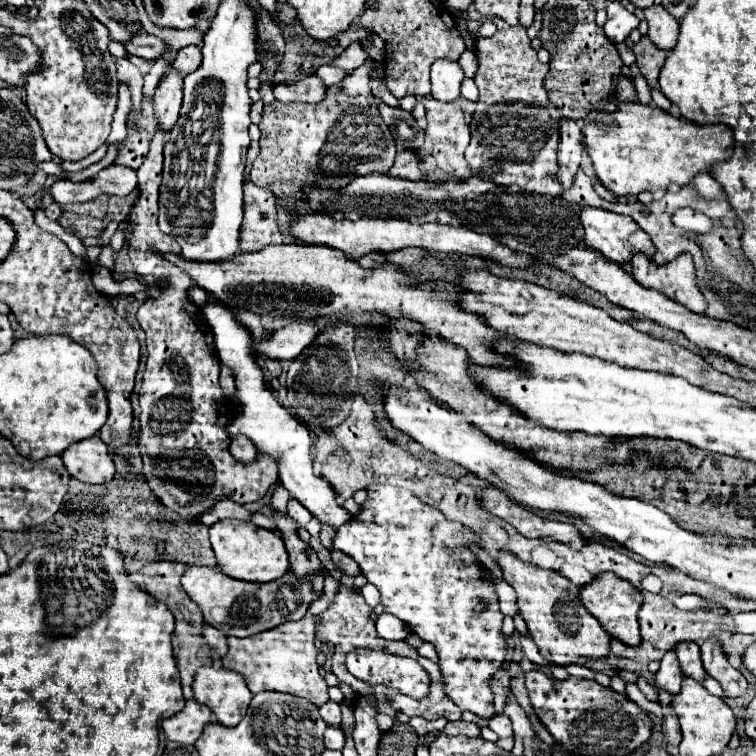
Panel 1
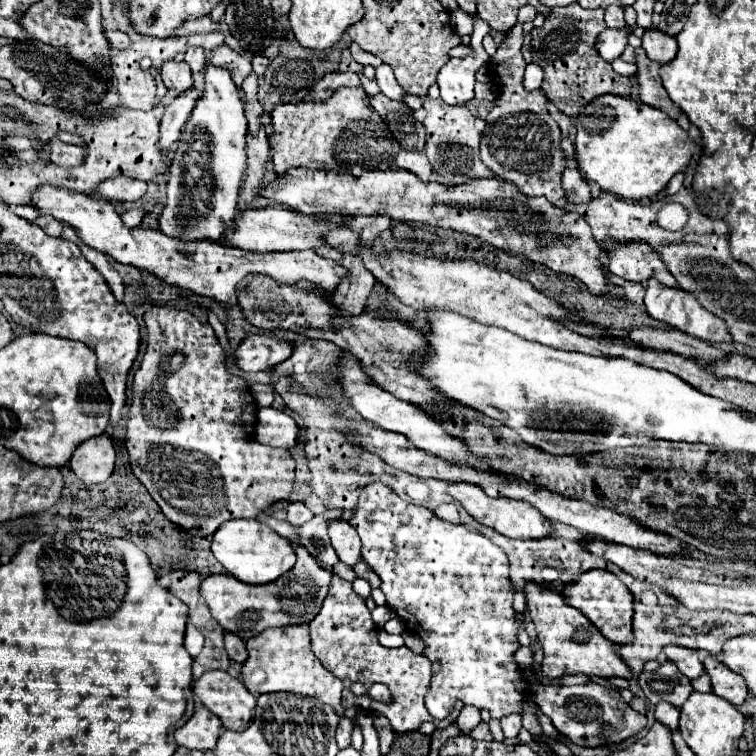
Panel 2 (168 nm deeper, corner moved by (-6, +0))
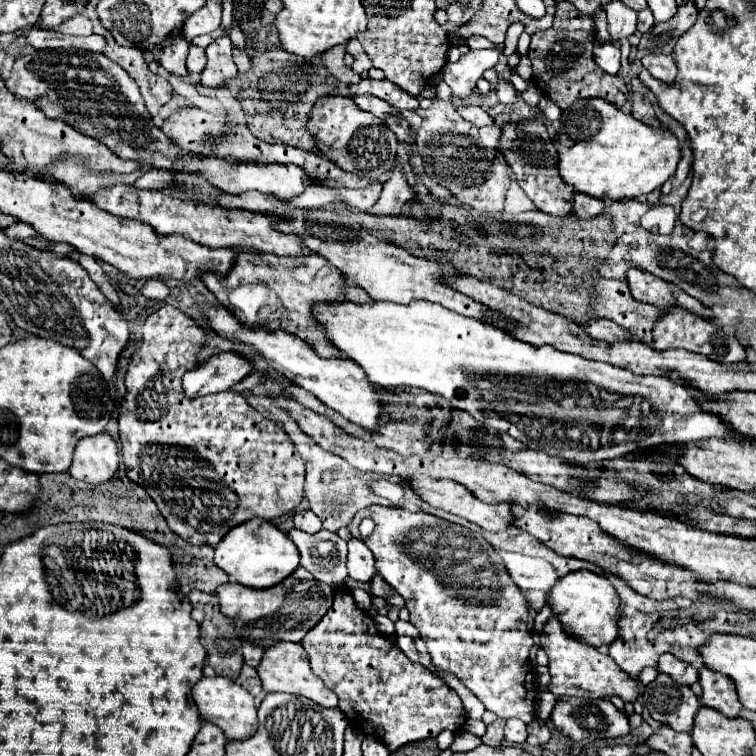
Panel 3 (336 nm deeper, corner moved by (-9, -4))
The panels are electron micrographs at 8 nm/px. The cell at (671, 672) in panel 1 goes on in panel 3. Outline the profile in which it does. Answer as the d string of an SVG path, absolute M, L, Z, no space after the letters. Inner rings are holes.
M659 673L655 681L643 687L639 697L655 721L667 723L675 731L691 731L699 709L699 699L691 687L679 685L671 675Z

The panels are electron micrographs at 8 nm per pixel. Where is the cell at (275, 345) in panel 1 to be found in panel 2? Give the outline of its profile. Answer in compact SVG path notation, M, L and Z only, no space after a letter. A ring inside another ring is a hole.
M248 335L234 351L234 363L246 373L258 373L282 363L290 353L292 345L288 341L268 335Z

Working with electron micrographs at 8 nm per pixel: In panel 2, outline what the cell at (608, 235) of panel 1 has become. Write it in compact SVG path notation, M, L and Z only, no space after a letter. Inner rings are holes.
M646 243L610 245L608 257L610 257L608 269L626 281L646 283L648 279L654 277L666 287L678 287L672 273Z

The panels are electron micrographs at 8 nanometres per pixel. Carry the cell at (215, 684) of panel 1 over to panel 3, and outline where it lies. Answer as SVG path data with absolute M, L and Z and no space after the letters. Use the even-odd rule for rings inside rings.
M201 677L193 687L193 699L199 707L199 715L205 721L223 729L227 739L249 739L257 731L257 707L253 697L235 681L227 677Z

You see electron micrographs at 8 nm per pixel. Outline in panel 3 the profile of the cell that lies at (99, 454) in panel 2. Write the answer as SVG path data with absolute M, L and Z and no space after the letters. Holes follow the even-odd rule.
M99 433L81 439L75 447L73 465L69 473L89 485L109 481L119 467L119 449L109 433Z

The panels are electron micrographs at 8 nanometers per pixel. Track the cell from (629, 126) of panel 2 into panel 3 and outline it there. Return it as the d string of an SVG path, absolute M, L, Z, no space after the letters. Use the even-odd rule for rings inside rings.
M579 99L563 111L557 141L563 181L597 199L623 201L661 189L681 159L679 141L669 129L651 127L603 99Z

